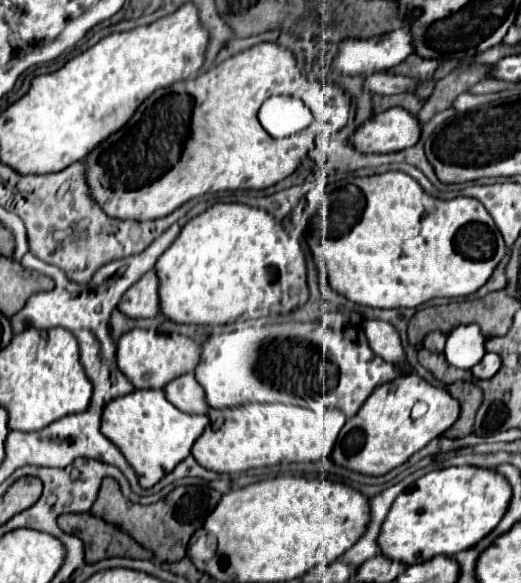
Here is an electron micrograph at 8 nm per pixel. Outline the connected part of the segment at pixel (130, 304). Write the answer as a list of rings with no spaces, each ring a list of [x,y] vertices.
[[[155,271],[145,273],[121,299],[119,309],[129,317],[157,317],[159,315],[159,277]]]

